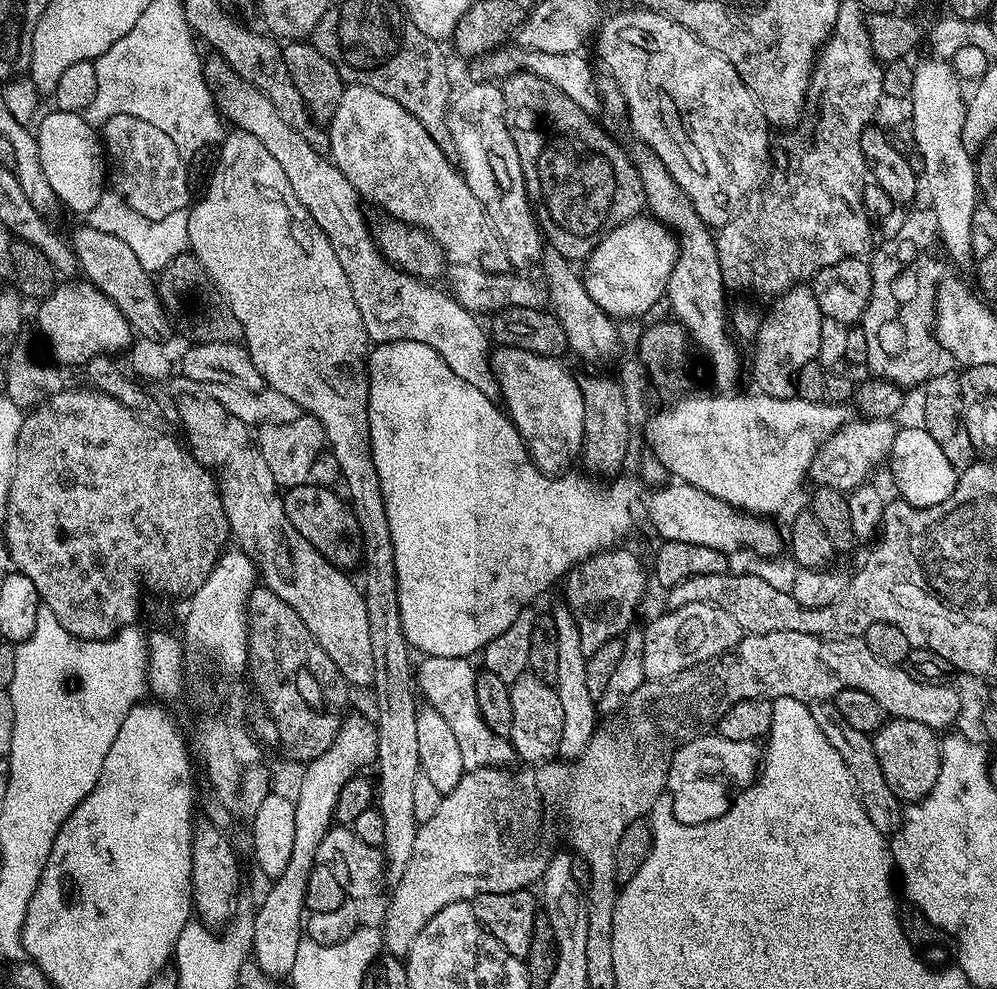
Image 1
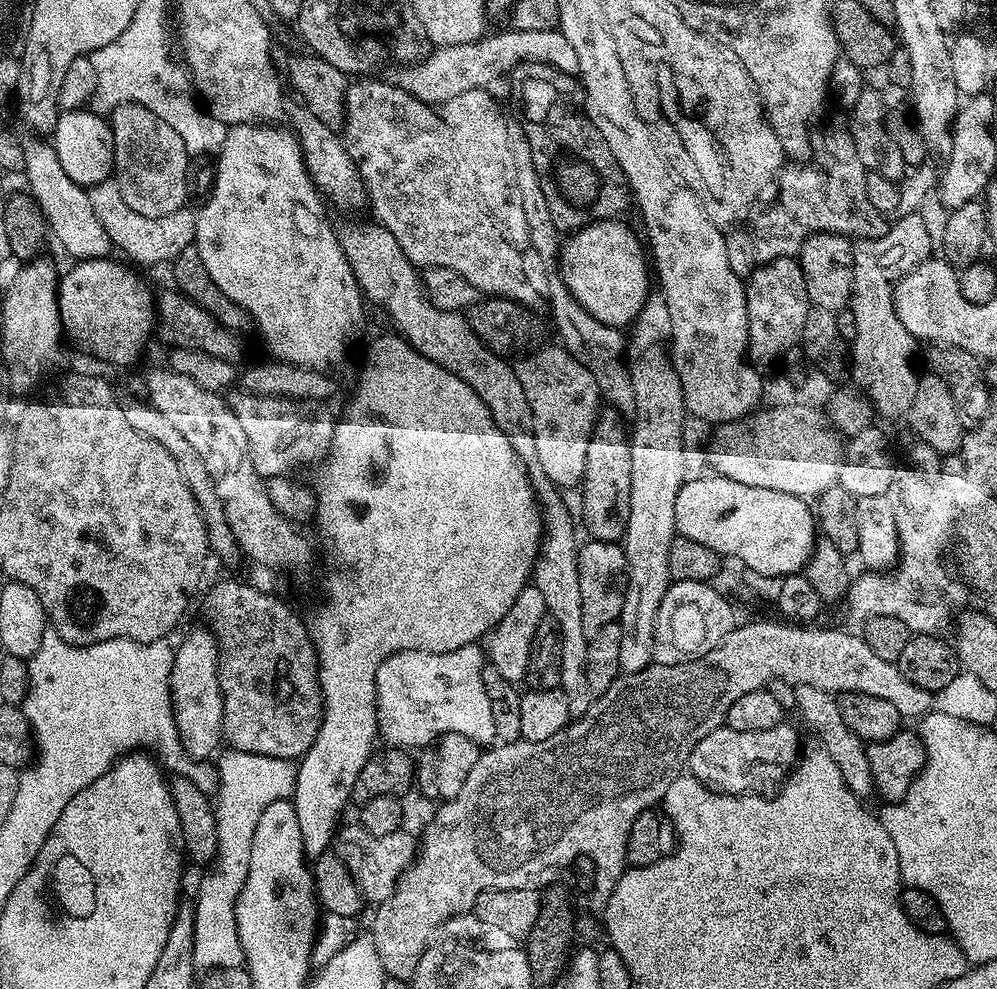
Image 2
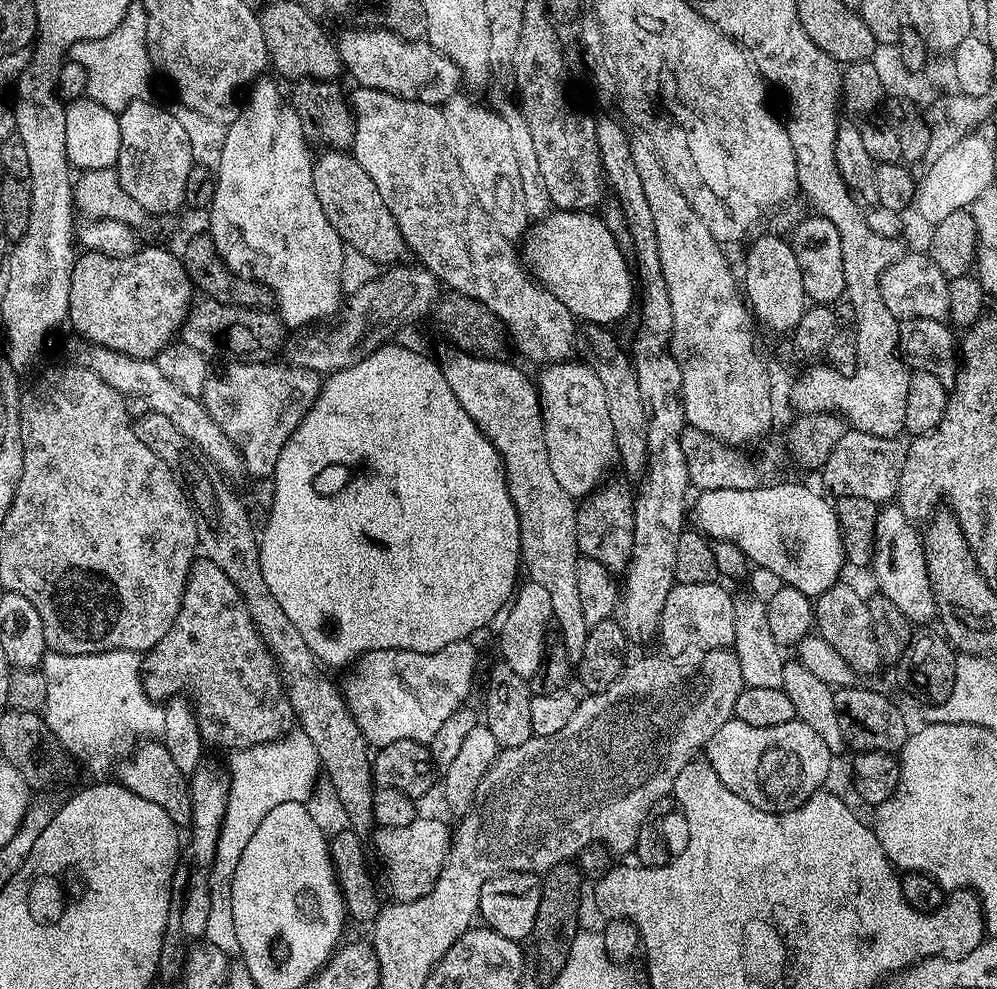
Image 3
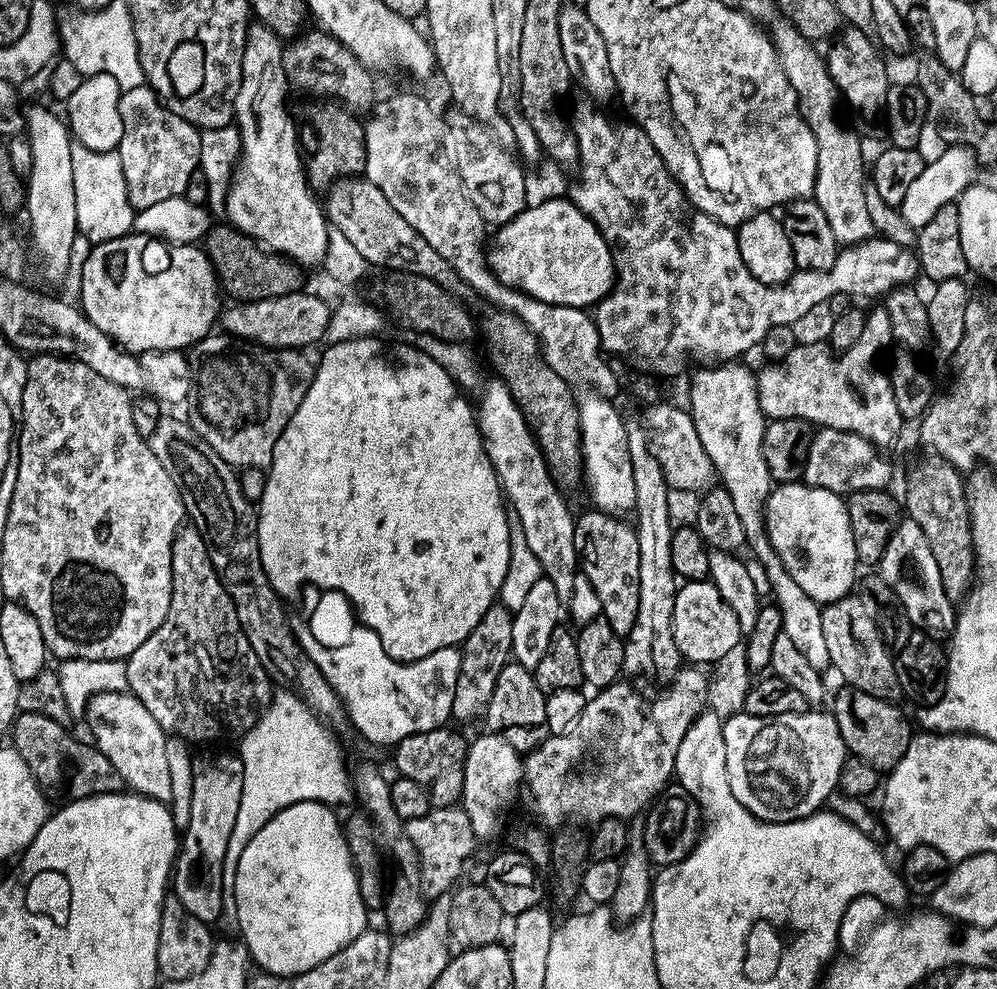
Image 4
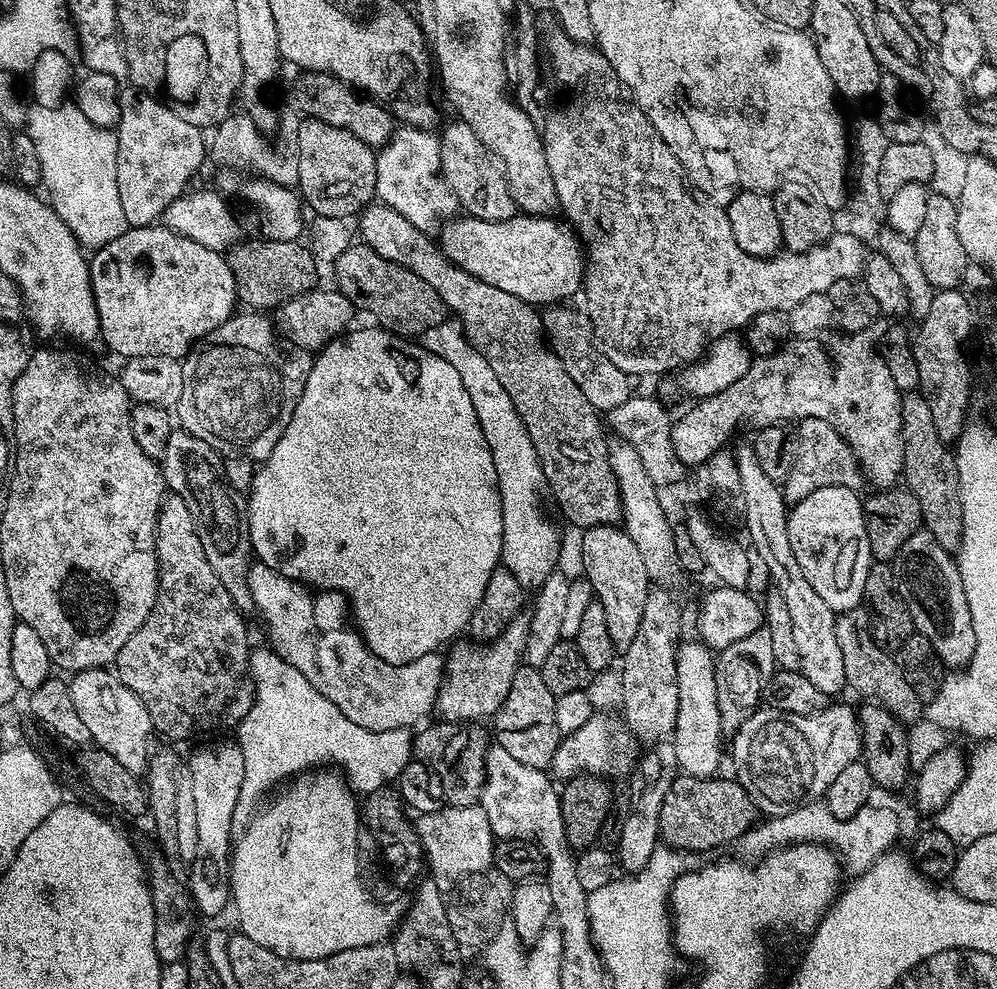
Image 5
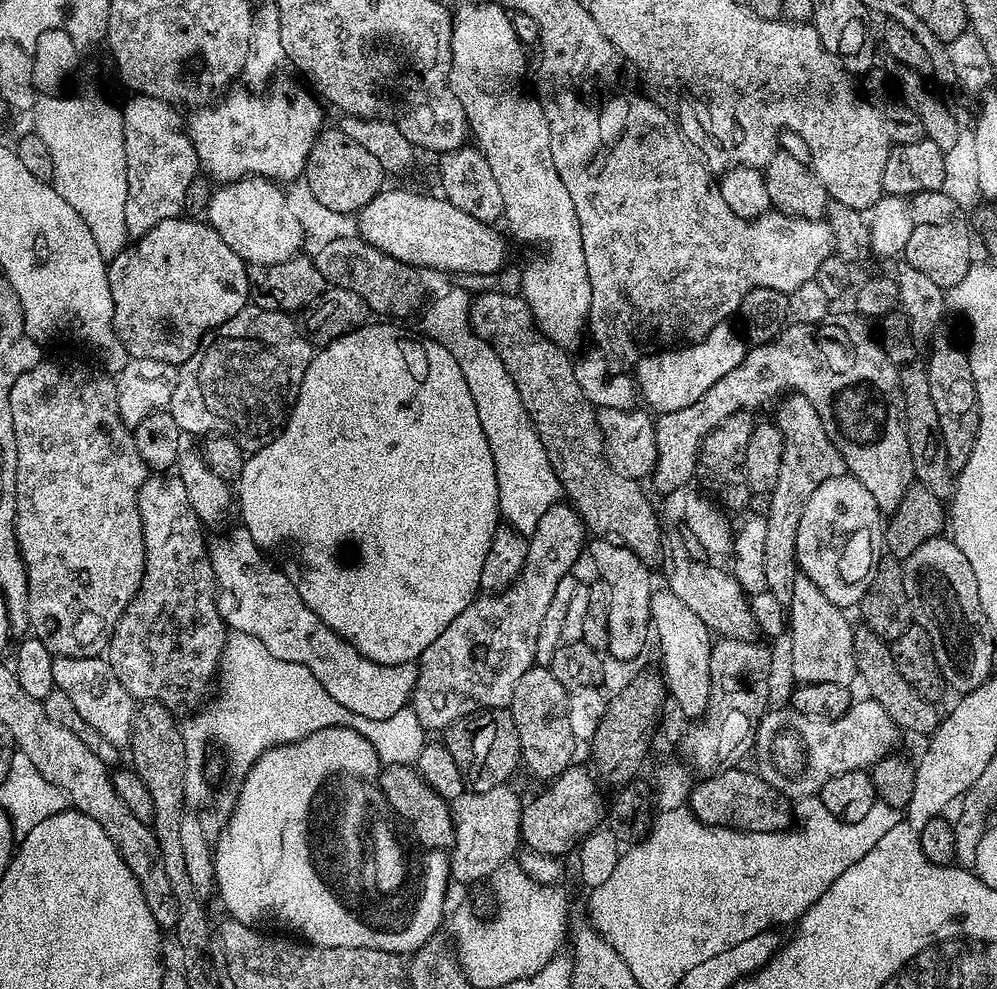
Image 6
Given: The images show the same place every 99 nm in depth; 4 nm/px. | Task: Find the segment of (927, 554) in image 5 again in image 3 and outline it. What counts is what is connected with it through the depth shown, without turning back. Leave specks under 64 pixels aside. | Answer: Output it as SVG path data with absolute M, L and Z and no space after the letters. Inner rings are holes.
M898 506L881 507L876 514L876 541L870 572L876 575L879 595L890 598L907 620L920 626L927 620L935 621L938 613L924 557L924 542L915 528L913 521L908 520Z

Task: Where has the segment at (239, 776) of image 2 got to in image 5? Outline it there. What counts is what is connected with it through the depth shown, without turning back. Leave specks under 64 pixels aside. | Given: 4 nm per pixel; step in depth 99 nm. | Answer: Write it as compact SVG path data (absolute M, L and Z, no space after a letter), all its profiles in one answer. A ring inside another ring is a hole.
M263 647L251 649L248 671L252 674L252 686L256 689L256 697L234 732L242 750L242 758L246 762L246 770L242 774L242 790L238 793L238 802L234 802L232 834L236 838L248 829L248 823L261 807L260 799L263 798L264 792L270 791L275 784L283 785L289 778L295 778L321 766L335 766L357 793L367 794L399 781L402 770L414 758L412 754L414 736L409 729L395 728L385 732L375 732L350 722L350 718L346 718L346 714L342 714L342 710L338 710L338 706L330 702L330 698L318 694L318 690L314 690L314 686L306 682L304 675L299 670L294 670L294 666L290 666L290 662L286 662L277 652L273 652L271 647Z

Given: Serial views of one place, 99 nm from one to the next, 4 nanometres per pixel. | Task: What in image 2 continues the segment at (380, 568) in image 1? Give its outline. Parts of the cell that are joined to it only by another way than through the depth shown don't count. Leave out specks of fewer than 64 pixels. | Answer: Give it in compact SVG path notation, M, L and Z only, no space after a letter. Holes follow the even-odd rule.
M267 123L259 124L234 124L231 125L226 134L226 142L221 146L218 159L215 161L216 182L212 185L211 192L206 197L206 202L196 212L196 239L194 246L202 258L202 266L206 266L206 274L214 278L214 286L230 298L241 310L248 314L249 321L260 331L260 336L264 339L264 344L268 347L268 352L273 361L282 364L292 364L295 368L307 368L317 372L327 373L328 368L335 364L340 364L344 360L344 355L348 352L348 347L356 340L356 335L360 332L360 327L364 324L364 308L366 301L360 291L358 282L350 270L350 262L346 262L346 254L340 245L340 238L337 229L332 228L330 221L324 217L325 205L318 195L318 189L312 184L308 172L304 168L304 153L300 151L295 136L291 131L280 126L269 126Z

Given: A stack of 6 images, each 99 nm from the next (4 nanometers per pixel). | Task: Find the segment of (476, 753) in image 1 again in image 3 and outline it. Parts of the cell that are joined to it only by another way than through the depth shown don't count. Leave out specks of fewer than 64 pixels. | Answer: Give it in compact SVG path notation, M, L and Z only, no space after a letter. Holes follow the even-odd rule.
M471 639L450 642L437 652L374 650L366 652L351 665L352 673L342 684L344 699L364 741L373 749L390 742L413 740L428 744L446 718L465 707L472 683L476 680L476 648Z

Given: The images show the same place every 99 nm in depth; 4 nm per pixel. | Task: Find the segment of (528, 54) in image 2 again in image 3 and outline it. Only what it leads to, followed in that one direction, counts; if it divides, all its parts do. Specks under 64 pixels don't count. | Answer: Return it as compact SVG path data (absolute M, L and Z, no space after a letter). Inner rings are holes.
M383 26L364 28L361 32L348 32L340 48L347 75L356 79L361 88L373 88L401 96L407 100L417 100L423 104L442 106L457 95L462 85L458 66L446 58L427 39L407 40L397 32Z

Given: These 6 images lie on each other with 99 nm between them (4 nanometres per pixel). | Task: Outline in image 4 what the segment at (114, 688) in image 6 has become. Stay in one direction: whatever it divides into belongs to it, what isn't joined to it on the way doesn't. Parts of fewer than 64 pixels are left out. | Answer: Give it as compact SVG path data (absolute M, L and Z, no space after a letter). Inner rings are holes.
M131 691L103 692L93 698L87 706L88 728L92 731L91 739L98 751L110 760L111 765L116 767L118 774L124 780L125 789L137 792L139 796L148 796L151 800L170 801L170 770L166 759L166 742L168 736L158 726L158 722L142 702L132 695Z

